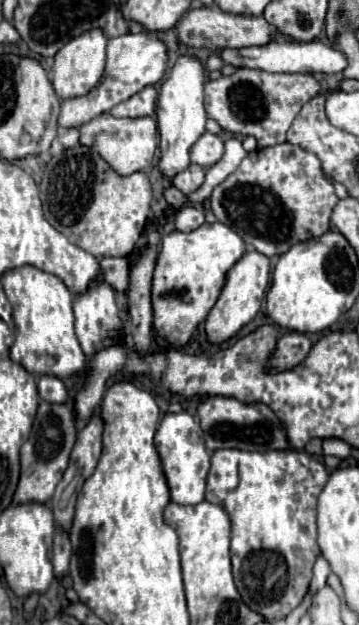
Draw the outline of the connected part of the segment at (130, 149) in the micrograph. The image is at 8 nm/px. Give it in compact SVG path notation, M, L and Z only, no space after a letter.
M101 113L89 123L77 127L81 137L79 143L85 147L93 147L121 177L133 175L137 171L145 171L155 157L157 149L157 123L153 117L137 117L137 119L119 119L109 113Z

